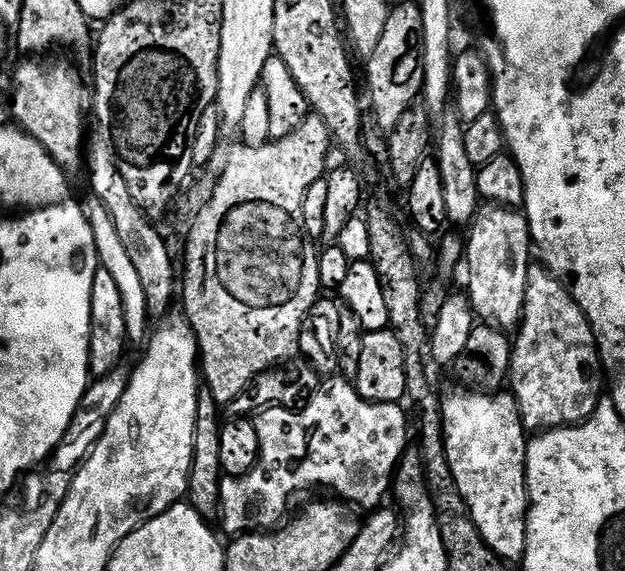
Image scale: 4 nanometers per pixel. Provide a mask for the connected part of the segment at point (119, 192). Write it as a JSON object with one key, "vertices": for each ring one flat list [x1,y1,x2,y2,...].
{"vertices":[[99,141,87,148,86,151,86,171,88,167,88,183,92,186,92,191,97,195,99,206,103,207,110,221,113,222,114,229,118,231,119,240,122,241,123,248,126,249,127,256,130,257,131,264,134,265,135,272,138,273,139,280,146,293,146,305,149,316,153,320,160,321,169,314,172,302,178,299,178,267,172,264,172,251,168,248,166,240,160,236,160,231,155,222,138,209,138,201,134,201,134,196,130,194,130,188,126,185,126,177,116,164,116,158,112,152,112,146,106,141]]}

